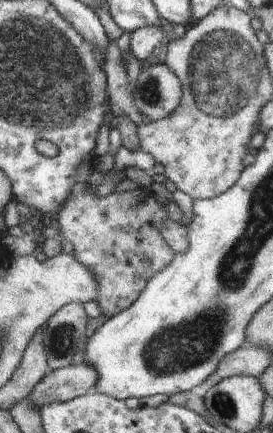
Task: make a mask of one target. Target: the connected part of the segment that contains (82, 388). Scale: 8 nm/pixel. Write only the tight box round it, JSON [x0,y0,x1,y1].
[29,363,97,411]

